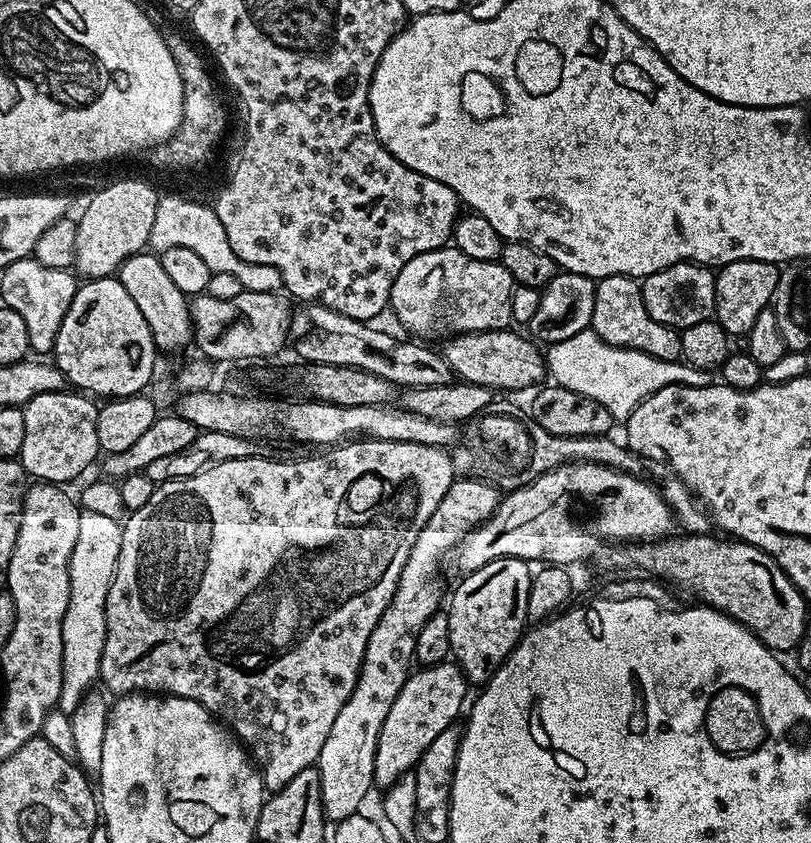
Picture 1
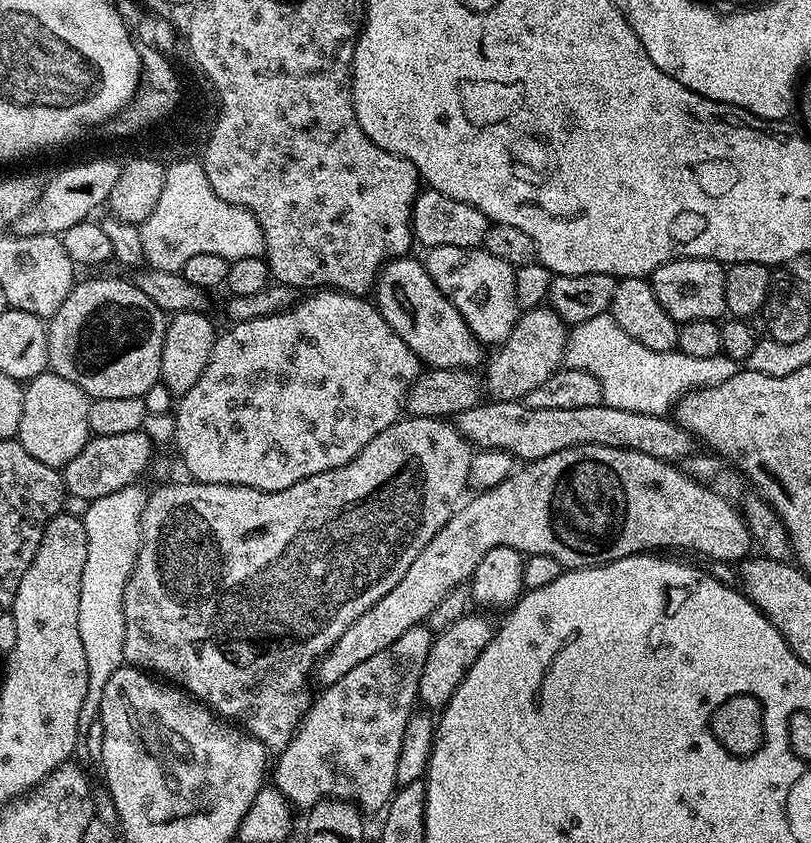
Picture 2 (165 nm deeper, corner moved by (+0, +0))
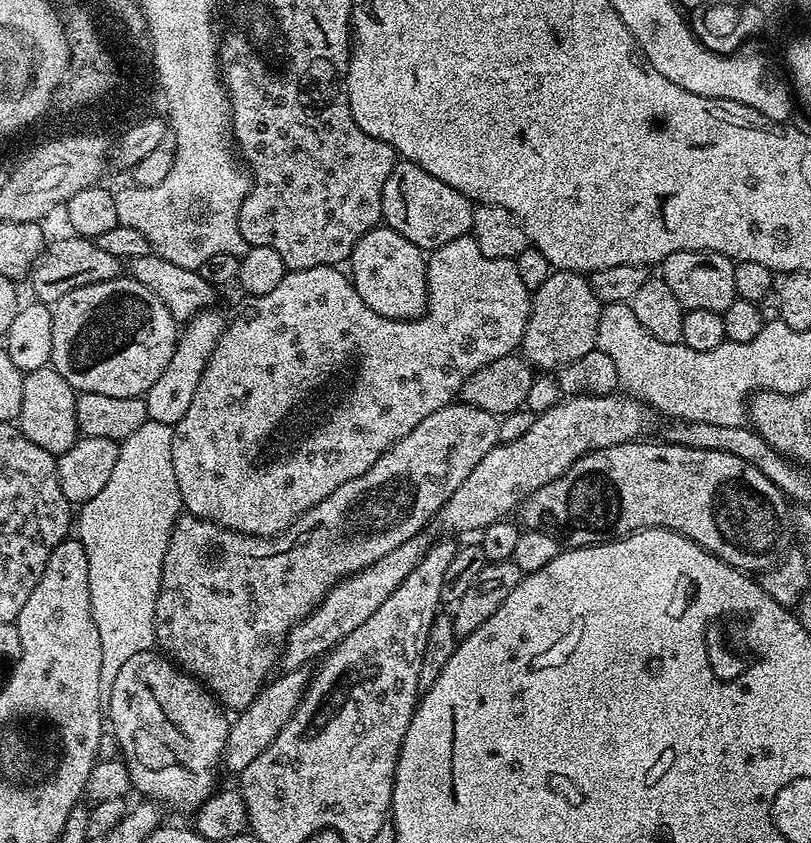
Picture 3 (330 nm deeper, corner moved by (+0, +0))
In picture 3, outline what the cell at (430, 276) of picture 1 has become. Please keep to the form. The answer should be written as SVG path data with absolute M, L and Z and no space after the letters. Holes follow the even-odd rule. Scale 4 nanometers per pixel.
M467 235L454 238L454 242L446 242L446 246L441 248L431 249L427 261L428 308L417 320L392 320L392 332L396 332L396 336L372 336L372 344L376 344L376 356L364 356L364 344L360 344L364 336L356 336L356 302L362 304L364 312L372 310L358 293L352 296L355 286L336 266L319 264L300 270L298 304L262 304L242 320L233 315L227 321L224 333L214 346L214 354L210 354L210 362L206 362L206 370L202 370L202 382L198 382L198 390L194 390L194 398L186 414L182 414L172 429L174 478L178 478L180 502L187 515L197 516L199 520L213 520L224 528L244 532L248 536L276 536L279 532L285 532L303 512L318 506L322 498L334 494L338 486L366 474L366 470L378 462L381 454L394 442L406 438L406 434L410 434L410 430L414 430L422 418L430 418L434 410L453 403L459 397L466 378L470 378L474 370L482 370L482 366L494 362L494 358L513 355L519 349L520 339L526 330L528 312L532 308L532 297L526 286L522 286L522 277L518 275L515 260L486 258L486 254L478 250L478 242ZM348 348L356 348L356 356L340 356L340 352L348 352Z

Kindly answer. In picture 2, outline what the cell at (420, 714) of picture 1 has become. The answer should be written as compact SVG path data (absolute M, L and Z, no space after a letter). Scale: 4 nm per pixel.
M469 614L458 618L458 622L454 622L454 626L433 635L430 654L426 658L426 666L422 670L418 697L419 703L425 709L440 710L450 702L454 690L458 690L462 678L468 673L470 666L478 658L478 654L482 650L486 650L486 646L492 640L493 631L494 624L491 624L486 617Z

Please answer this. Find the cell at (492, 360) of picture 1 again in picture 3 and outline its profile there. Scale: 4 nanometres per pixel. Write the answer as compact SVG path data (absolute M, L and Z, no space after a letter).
M387 226L371 228L354 246L350 279L363 302L388 320L417 320L428 308L428 261L425 249L414 246Z

